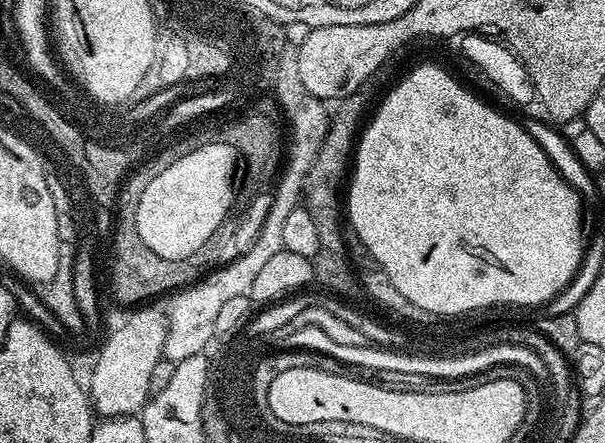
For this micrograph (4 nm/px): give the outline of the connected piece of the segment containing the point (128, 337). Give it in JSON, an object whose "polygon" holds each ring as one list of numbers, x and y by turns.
{"polygon":[[138,307,119,329,114,329,106,337,102,348,97,350,101,360,98,370,88,378,88,400,95,414,107,417,128,417,142,412,151,392,149,375,156,361,162,359,166,339,167,318,157,313,154,307]]}

